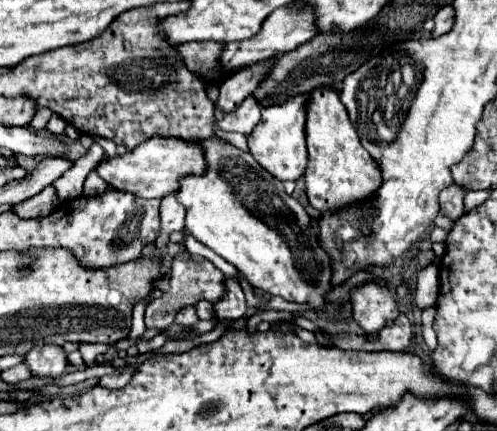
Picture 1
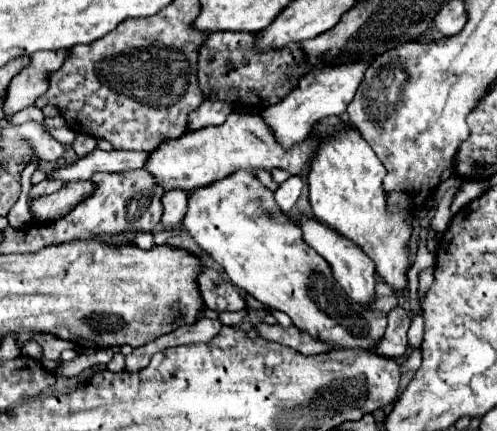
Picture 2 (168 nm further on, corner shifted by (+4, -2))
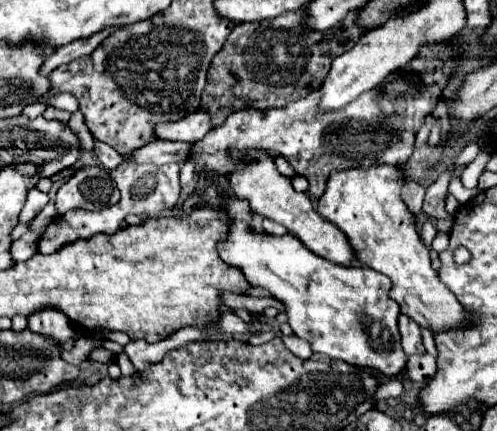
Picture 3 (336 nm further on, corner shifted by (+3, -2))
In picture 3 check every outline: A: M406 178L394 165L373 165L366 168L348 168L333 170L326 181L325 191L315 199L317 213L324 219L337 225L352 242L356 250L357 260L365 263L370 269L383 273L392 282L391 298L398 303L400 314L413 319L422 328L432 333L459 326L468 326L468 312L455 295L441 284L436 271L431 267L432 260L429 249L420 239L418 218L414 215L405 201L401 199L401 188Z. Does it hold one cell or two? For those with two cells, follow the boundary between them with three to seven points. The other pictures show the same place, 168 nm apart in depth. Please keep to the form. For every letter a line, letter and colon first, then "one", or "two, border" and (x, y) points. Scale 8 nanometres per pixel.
A: one

